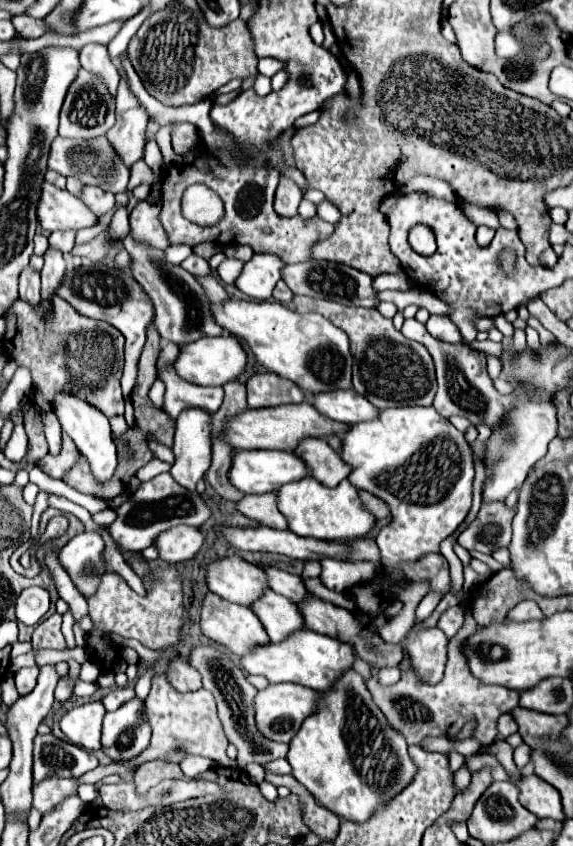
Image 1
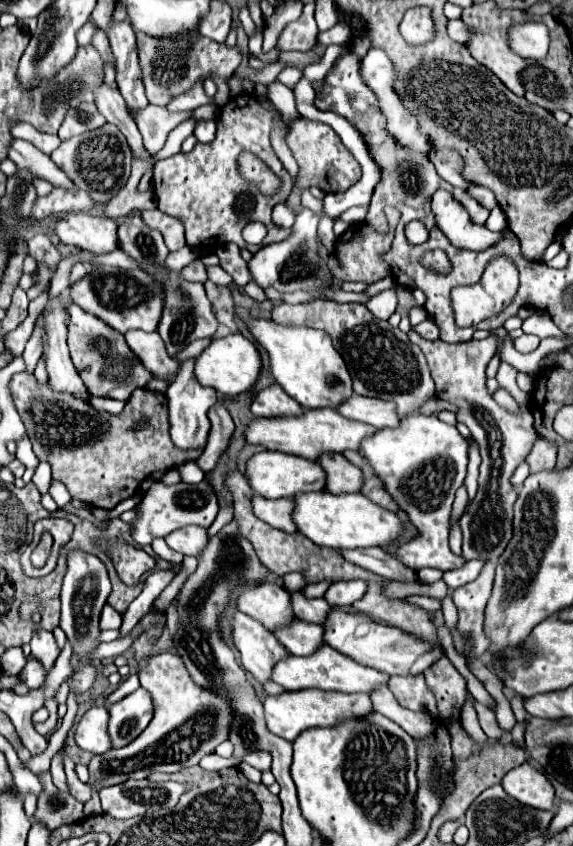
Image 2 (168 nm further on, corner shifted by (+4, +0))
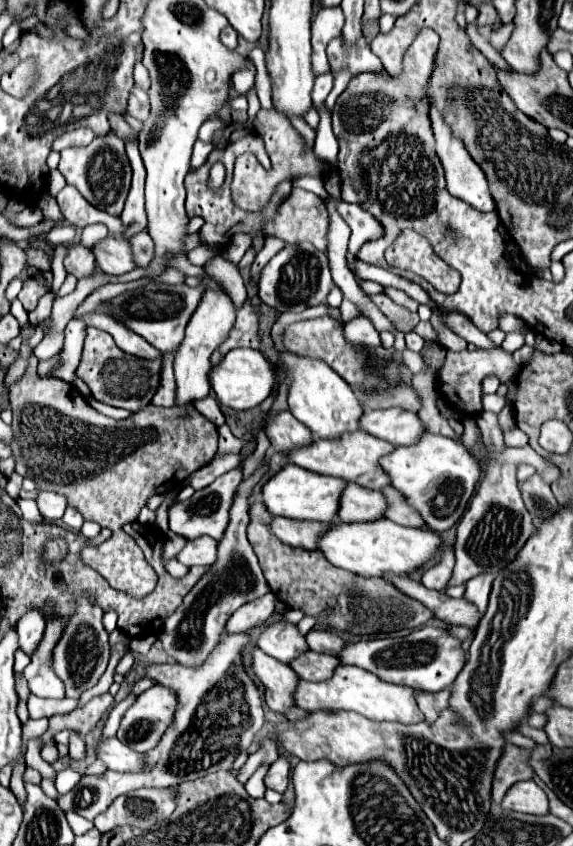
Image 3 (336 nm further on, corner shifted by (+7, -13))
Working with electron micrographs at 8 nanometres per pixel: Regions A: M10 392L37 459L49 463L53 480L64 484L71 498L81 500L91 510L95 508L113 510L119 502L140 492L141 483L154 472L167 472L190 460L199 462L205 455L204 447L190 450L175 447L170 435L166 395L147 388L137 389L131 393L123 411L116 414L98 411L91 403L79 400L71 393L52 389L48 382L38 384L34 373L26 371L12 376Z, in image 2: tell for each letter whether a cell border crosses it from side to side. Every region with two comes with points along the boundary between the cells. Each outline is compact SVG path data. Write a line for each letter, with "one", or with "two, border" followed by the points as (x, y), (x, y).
A: one

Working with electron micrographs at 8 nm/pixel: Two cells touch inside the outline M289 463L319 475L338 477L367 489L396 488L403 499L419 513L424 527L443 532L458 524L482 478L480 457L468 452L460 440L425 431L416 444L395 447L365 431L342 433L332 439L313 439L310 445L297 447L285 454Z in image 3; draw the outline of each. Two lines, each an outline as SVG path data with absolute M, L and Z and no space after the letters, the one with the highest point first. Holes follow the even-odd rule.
M356 430L342 433L340 437L332 439L313 439L310 445L297 447L286 453L289 463L303 467L319 475L338 477L346 482L354 482L367 489L382 490L391 486L388 475L382 471L378 461L395 449L394 445L378 439L365 431Z
M425 431L416 444L395 447L380 457L378 463L389 477L392 488L419 513L424 527L434 532L443 532L458 524L467 511L469 501L482 478L483 466L476 453L468 452L460 440Z

